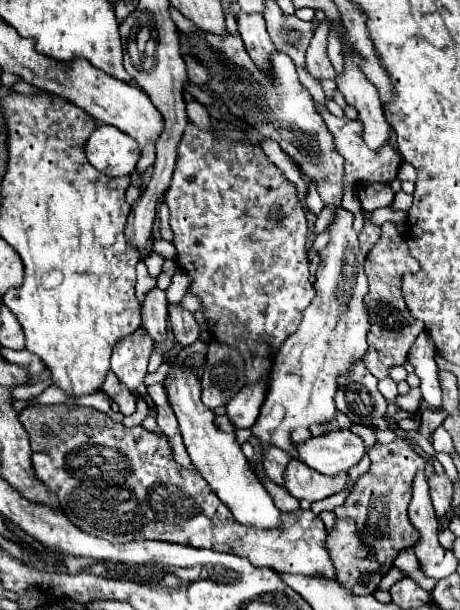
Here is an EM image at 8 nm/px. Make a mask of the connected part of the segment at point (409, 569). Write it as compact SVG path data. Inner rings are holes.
M412 548L401 550L393 561L393 566L401 569L407 576L416 581L426 591L432 591L437 580L427 577L420 569Z

